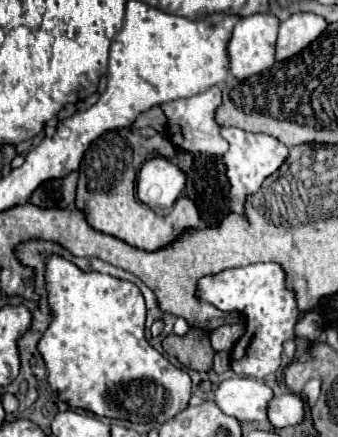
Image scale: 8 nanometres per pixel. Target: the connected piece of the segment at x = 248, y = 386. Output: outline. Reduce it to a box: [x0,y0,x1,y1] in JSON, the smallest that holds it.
[213,377,273,421]

